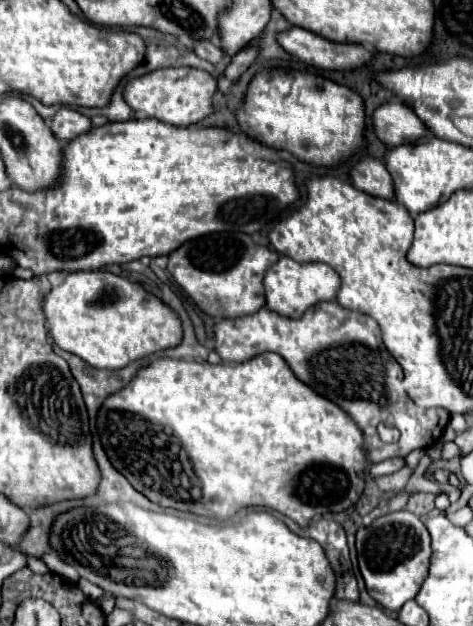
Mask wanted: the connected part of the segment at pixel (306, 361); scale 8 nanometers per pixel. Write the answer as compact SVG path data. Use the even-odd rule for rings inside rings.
M318 302L316 306L308 308L300 318L288 318L288 316L280 316L268 308L260 308L258 312L248 314L248 316L220 320L214 324L214 350L218 352L222 362L230 362L230 364L250 360L252 356L262 354L266 350L280 354L298 380L302 380L306 386L310 386L316 394L338 404L358 424L358 428L364 434L366 444L370 446L368 454L366 454L368 464L376 464L376 462L382 462L382 460L394 458L394 456L404 458L416 448L428 448L428 446L436 444L450 422L448 410L420 408L408 398L406 390L402 388L400 364L384 348L382 338L380 338L380 326L370 316L344 310L336 302ZM380 422L384 422L386 426L396 426L400 430L400 440L396 444L380 442L380 438L376 434L376 426Z

